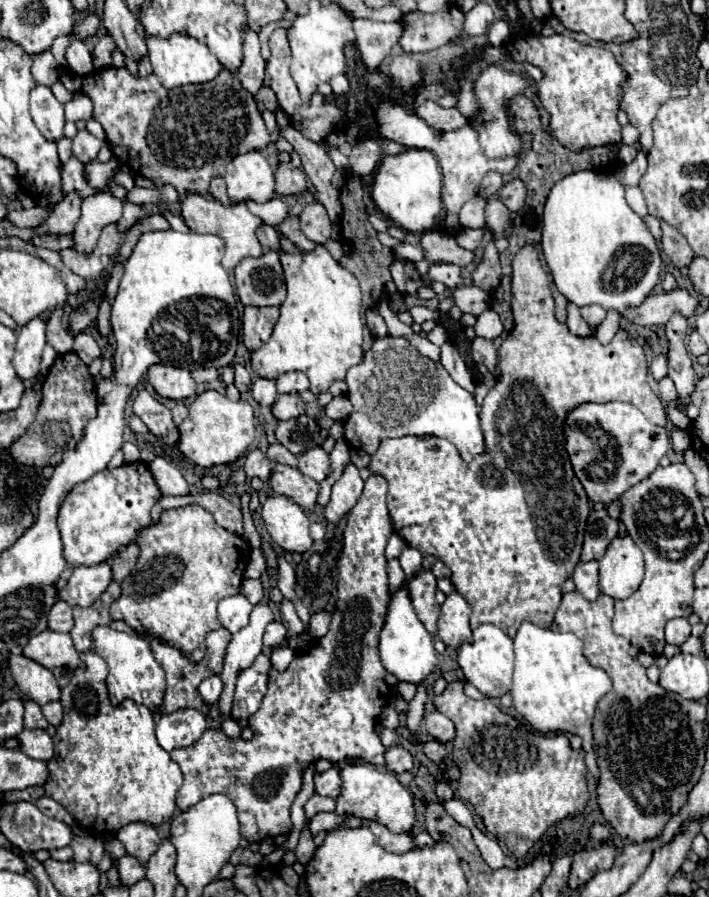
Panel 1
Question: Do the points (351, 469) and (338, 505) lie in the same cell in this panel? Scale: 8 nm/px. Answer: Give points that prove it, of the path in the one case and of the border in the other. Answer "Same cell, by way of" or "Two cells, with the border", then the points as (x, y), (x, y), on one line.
Same cell, by way of (346, 487)

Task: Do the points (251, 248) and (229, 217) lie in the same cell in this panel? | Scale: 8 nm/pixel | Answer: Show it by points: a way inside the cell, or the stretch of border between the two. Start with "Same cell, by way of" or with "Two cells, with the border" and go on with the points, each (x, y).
Same cell, by way of (243, 232)

